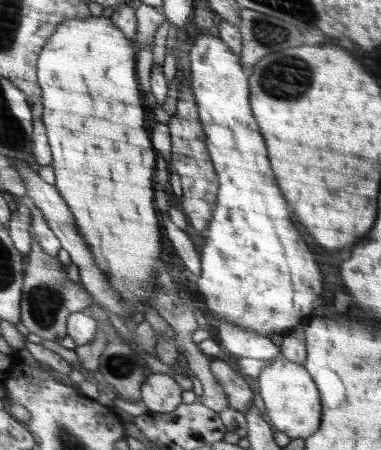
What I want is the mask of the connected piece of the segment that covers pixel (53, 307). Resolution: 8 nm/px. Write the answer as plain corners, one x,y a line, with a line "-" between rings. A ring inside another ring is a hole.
33,231
33,250
27,262
25,288
23,291
23,324
28,327
32,337
43,341
59,340
69,335
69,319
72,314
84,312
92,305
95,296
81,282
68,277
68,270
59,258
44,251
42,243

